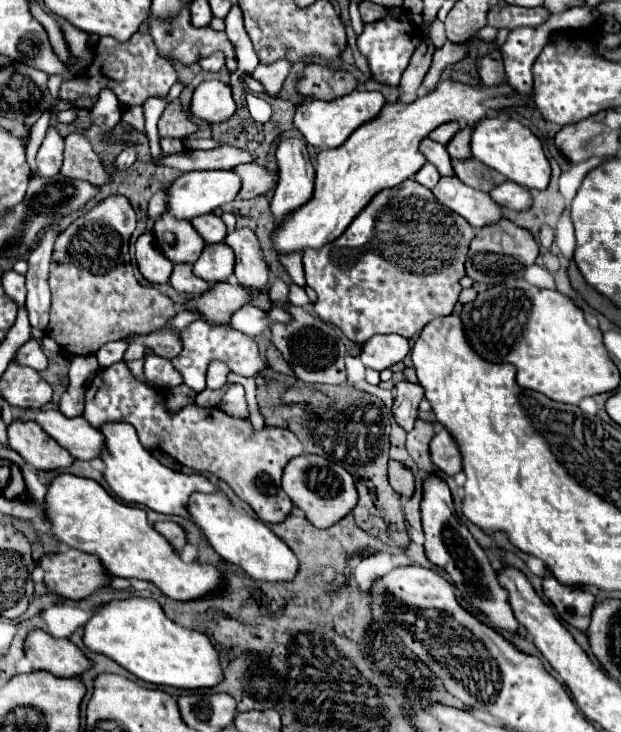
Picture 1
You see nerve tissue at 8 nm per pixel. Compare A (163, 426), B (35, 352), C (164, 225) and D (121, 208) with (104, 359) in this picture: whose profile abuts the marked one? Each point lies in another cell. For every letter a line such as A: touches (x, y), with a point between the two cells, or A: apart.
A: touches (111, 364)
B: apart
C: apart
D: touches (110, 341)

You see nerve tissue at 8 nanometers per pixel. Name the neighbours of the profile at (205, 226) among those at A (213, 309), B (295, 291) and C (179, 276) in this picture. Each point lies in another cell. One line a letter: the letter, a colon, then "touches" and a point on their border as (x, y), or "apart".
A: apart
B: apart
C: apart

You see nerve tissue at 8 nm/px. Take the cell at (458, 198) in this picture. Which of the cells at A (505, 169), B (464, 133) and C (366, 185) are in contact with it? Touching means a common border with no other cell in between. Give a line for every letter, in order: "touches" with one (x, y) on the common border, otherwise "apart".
A: apart
B: apart
C: apart

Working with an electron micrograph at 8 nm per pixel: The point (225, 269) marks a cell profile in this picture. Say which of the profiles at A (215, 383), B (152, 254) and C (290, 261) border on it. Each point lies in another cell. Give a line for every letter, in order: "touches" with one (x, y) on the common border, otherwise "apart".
A: apart
B: apart
C: apart

